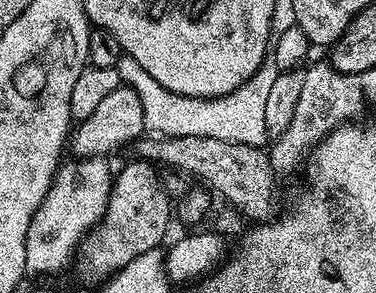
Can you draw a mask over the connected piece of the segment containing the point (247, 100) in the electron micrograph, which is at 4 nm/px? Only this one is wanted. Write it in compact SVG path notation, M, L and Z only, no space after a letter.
M125 54L118 59L116 70L119 81L140 95L146 128L151 133L161 137L202 136L258 147L263 147L268 140L265 107L268 106L269 91L279 74L273 61L265 61L252 79L246 80L234 92L212 99L178 96L168 91L140 66L140 62L136 62L136 58Z

